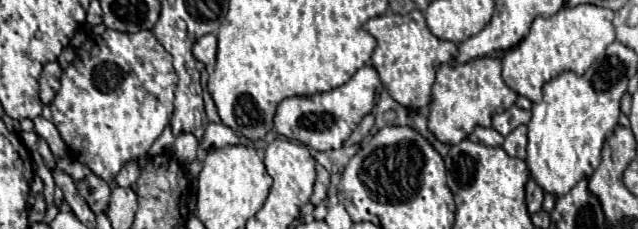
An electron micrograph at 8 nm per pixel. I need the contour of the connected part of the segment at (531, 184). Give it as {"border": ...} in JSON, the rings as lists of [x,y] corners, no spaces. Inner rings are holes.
{"border":[[[531,177],[529,181],[527,181],[527,209],[529,209],[529,213],[535,213],[535,211],[539,211],[541,209],[541,205],[543,205],[543,189],[535,183],[535,179]]]}

